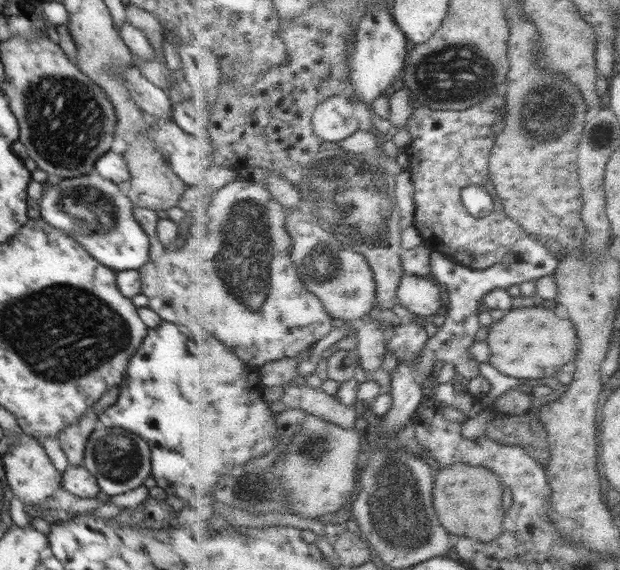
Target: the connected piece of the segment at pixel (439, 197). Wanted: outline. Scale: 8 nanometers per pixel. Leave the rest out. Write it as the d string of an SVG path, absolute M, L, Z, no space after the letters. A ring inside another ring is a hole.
M494 94L482 102L465 111L434 110L428 106L414 105L414 113L410 119L409 128L412 130L412 144L408 152L412 152L412 169L410 169L415 181L415 200L417 203L417 214L415 226L423 238L424 244L433 252L444 253L456 259L462 264L469 266L475 272L492 268L500 264L510 250L518 245L518 242L532 237L525 230L521 222L514 220L508 215L505 203L502 201L496 184L491 174L491 158L494 146L496 146L499 133L494 133L494 126L498 122L506 121L508 118L508 99L506 95ZM471 185L484 186L491 192L495 201L495 210L487 218L475 218L466 207L463 200L464 188Z

